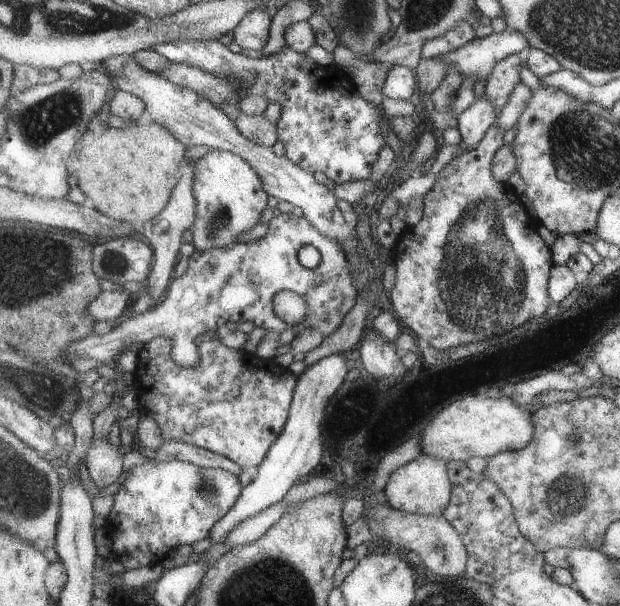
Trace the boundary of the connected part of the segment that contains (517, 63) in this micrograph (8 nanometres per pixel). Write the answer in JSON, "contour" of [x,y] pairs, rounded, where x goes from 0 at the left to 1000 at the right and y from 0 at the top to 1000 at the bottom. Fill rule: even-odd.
{"contour":[[[850,79],[842,87],[824,91],[798,107],[798,117],[792,120],[790,132],[785,135],[784,158],[800,173],[805,191],[819,172],[829,145],[844,135],[842,112],[852,106],[855,92],[856,83]]]}

